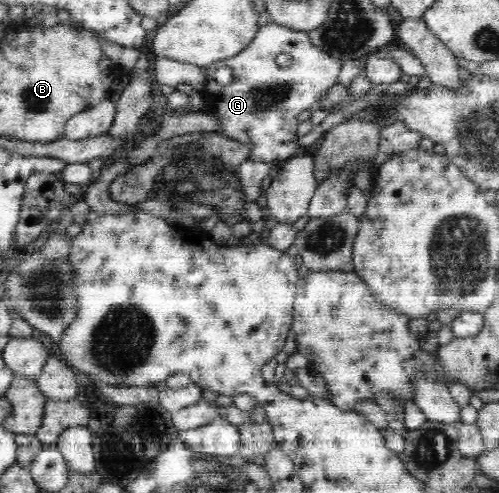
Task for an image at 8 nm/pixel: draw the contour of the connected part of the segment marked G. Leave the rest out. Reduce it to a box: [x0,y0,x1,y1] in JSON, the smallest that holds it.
[202,22,342,165]

